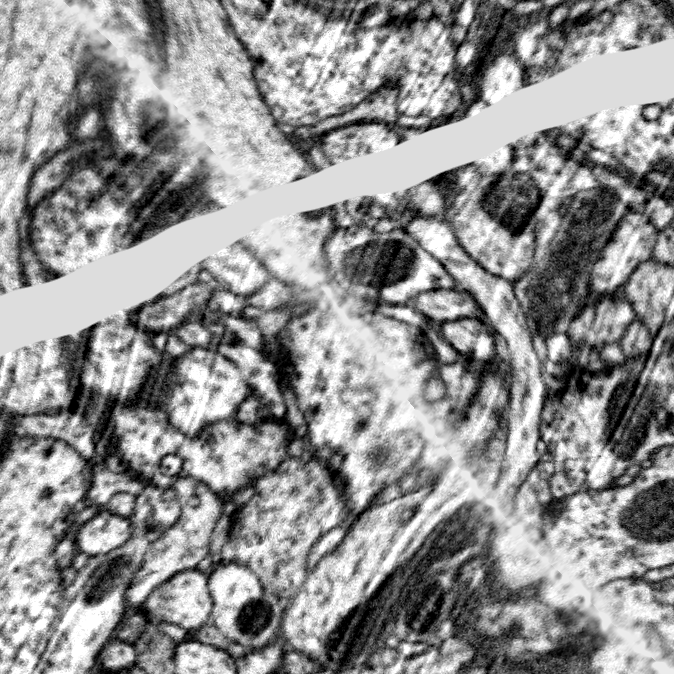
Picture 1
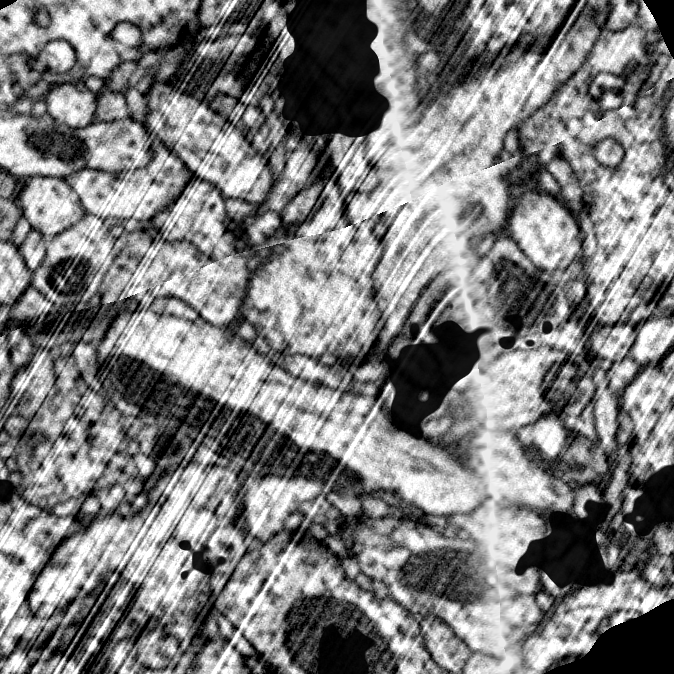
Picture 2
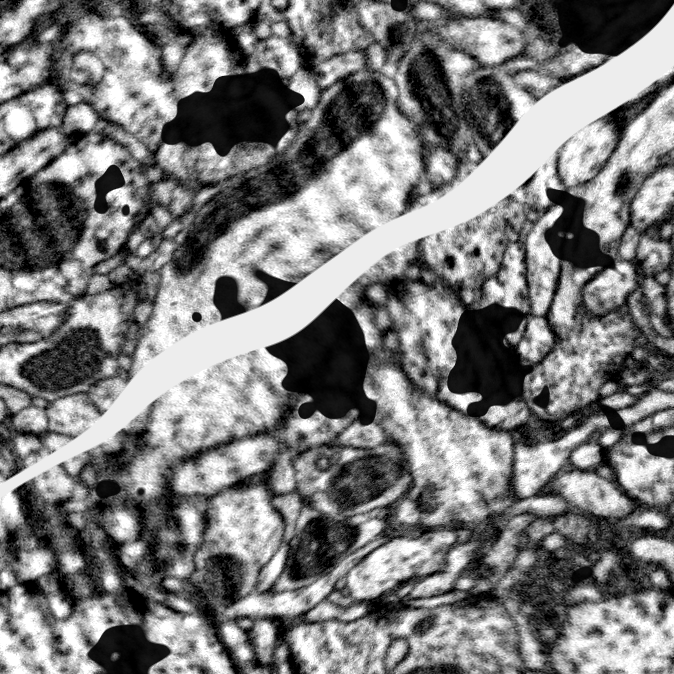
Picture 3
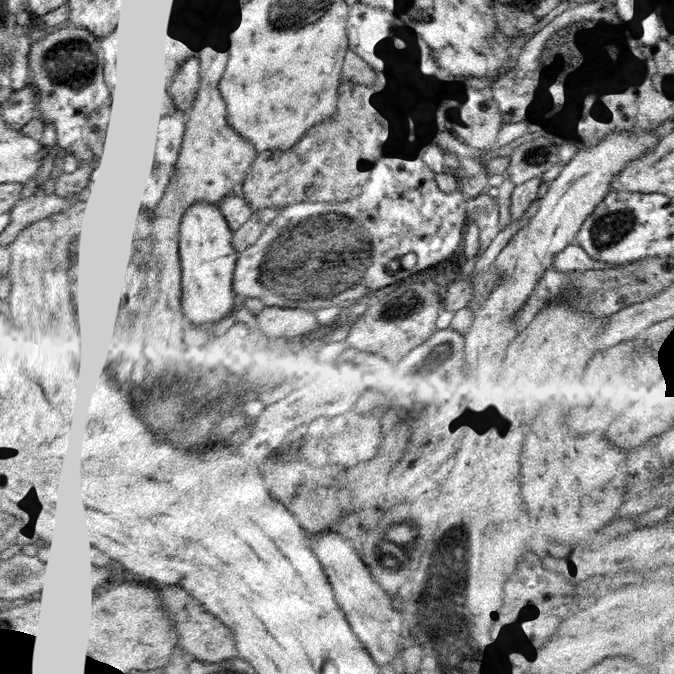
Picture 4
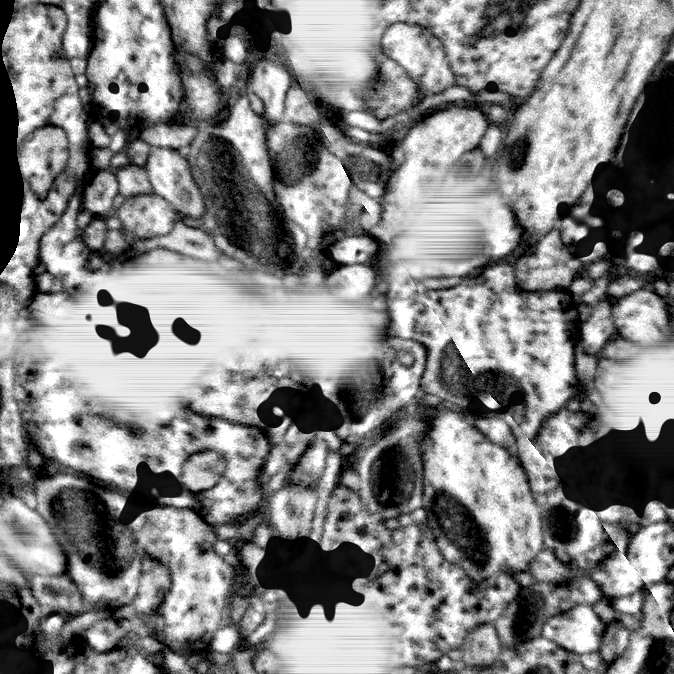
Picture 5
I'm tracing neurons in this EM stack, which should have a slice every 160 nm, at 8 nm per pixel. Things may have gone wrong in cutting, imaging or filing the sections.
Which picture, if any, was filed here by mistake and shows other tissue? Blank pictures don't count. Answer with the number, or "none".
4

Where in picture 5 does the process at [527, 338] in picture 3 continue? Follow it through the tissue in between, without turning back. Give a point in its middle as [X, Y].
[641, 317]

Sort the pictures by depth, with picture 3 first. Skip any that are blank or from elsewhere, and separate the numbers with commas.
3, 2, 1, 5

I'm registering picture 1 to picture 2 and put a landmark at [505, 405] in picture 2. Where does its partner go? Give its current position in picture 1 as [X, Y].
[517, 247]

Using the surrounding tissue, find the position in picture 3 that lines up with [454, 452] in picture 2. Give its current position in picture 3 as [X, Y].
[246, 430]

